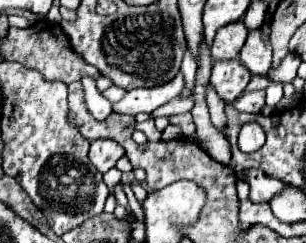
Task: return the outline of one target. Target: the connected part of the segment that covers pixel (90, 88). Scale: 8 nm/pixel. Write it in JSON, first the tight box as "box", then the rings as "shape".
{"box":[80,77,112,121],"shape":[[[82,77],[80,81],[82,81],[82,85],[84,85],[88,111],[94,115],[94,119],[104,121],[104,119],[108,117],[108,113],[112,113],[112,105],[100,95],[100,91],[96,89],[96,83],[94,83],[92,77]]]}

